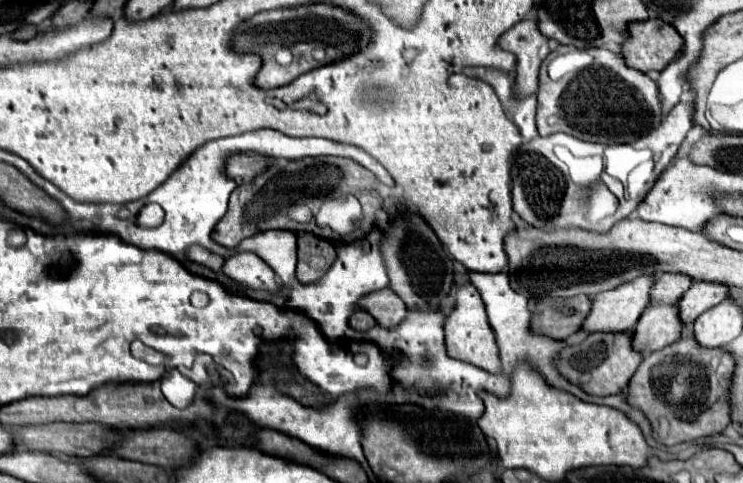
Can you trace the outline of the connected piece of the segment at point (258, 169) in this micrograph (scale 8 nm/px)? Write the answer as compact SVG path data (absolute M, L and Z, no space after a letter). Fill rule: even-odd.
M231 154L227 158L227 178L231 180L251 180L271 166L271 158L261 158L261 154Z

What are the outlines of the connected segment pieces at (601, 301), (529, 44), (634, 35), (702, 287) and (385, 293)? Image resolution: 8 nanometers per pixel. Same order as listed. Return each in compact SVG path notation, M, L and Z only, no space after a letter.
M639 276L613 290L595 296L589 316L583 322L585 332L627 332L635 326L649 302L653 278Z
M531 18L519 22L497 40L497 46L517 56L515 94L523 94L523 98L527 94L535 94L539 88L539 66L549 54L547 38L539 32L537 20Z
M659 18L631 22L627 30L631 40L621 44L621 56L627 66L639 72L663 70L683 46L679 32Z
M693 282L691 288L677 302L679 320L683 326L691 324L699 314L717 306L727 296L727 286L715 282Z
M389 288L363 296L357 306L373 314L375 322L383 328L395 328L403 322L403 300Z

